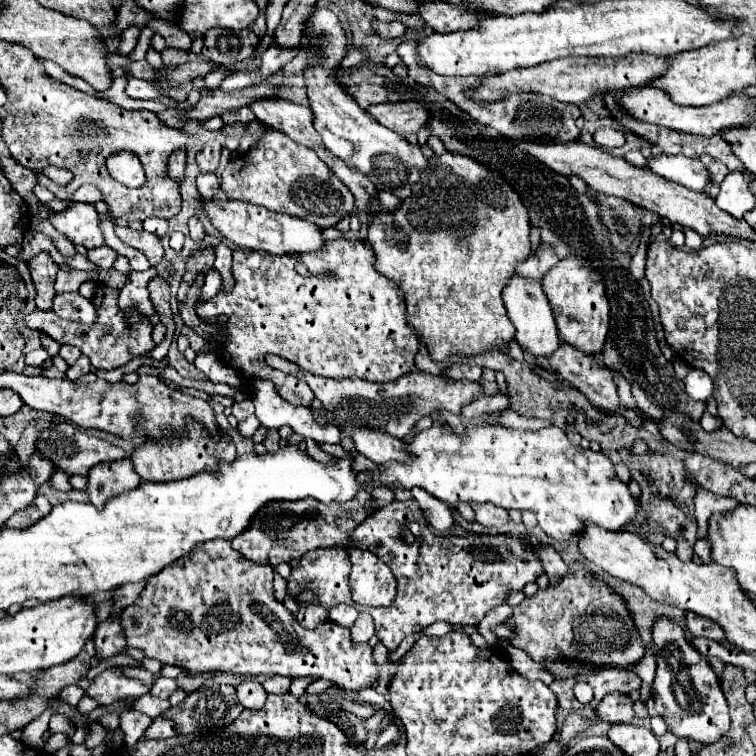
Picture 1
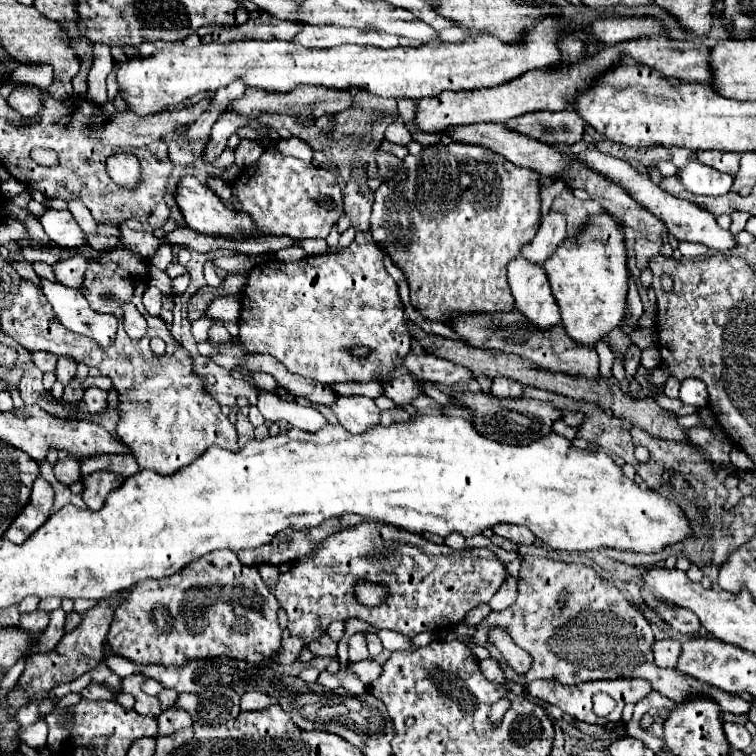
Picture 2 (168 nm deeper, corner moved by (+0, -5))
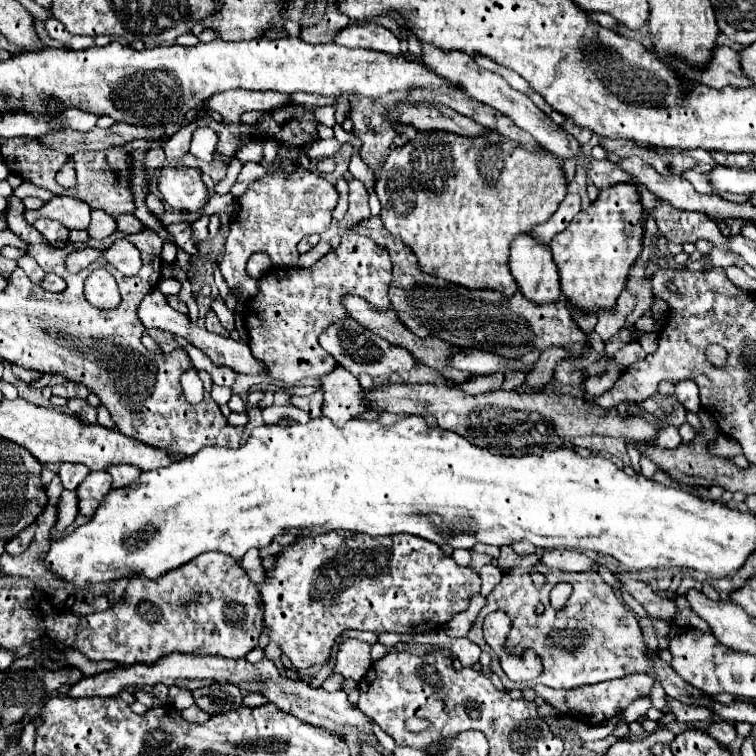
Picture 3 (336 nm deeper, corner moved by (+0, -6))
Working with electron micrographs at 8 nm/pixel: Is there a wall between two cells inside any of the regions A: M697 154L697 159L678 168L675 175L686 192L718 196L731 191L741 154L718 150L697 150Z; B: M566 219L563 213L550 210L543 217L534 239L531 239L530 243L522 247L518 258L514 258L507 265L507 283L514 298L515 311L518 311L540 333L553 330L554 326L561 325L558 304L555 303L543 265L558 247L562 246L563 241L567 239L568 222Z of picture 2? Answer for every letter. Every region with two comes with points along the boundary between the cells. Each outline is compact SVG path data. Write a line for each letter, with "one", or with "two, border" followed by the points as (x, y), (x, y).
A: two, border (696, 160), (714, 168), (732, 176)
B: two, border (520, 256), (531, 262), (542, 267)

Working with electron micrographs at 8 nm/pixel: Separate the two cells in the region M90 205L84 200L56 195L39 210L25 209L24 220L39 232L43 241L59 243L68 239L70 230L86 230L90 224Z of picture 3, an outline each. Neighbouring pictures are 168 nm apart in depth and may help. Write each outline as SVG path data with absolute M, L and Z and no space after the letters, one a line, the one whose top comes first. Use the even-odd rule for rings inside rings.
M69 194L56 195L39 210L25 209L24 220L28 224L34 223L38 218L46 217L56 220L67 230L86 230L90 224L90 205L84 200L69 196Z
M41 217L32 223L32 227L39 232L43 241L47 241L47 243L59 243L68 239L69 230L56 220Z

